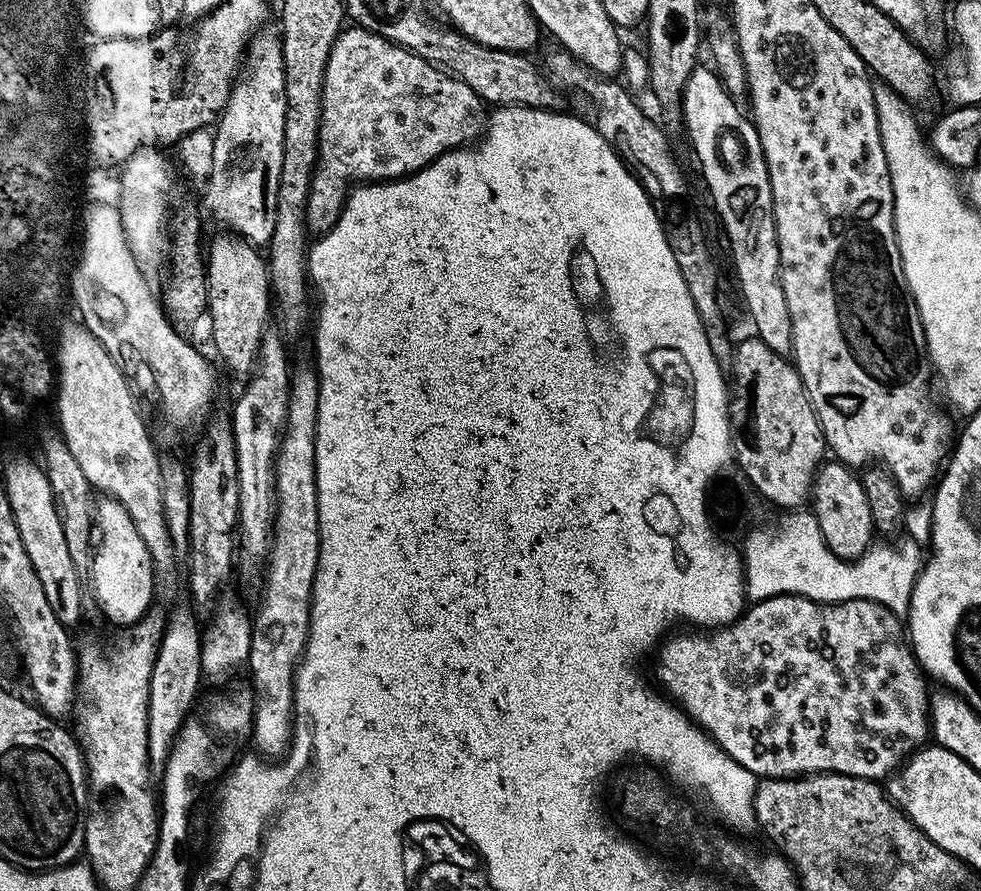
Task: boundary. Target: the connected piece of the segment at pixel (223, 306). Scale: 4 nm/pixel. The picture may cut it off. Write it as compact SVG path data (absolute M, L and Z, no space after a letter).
M224 232L206 250L205 284L207 313L210 318L212 340L225 364L241 378L251 375L260 353L261 338L272 312L271 284L267 261L243 237Z

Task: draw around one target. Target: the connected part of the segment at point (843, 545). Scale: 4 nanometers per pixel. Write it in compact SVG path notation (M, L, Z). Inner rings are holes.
M821 464L816 471L816 481L812 483L810 511L818 520L826 546L838 558L845 561L857 560L874 544L870 502L866 502L863 479L847 464Z

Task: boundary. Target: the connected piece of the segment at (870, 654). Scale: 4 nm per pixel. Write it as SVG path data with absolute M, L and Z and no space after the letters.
M774 596L768 600L755 601L741 616L734 621L733 624L726 624L719 628L711 630L680 630L688 632L680 632L669 635L667 639L659 645L658 653L660 657L656 660L656 676L660 679L659 687L675 703L684 709L684 713L688 715L694 723L699 724L713 740L716 745L726 754L730 754L730 758L734 758L734 762L738 762L742 766L746 766L746 770L753 772L757 778L775 778L777 776L812 776L815 772L837 772L838 774L846 774L847 776L857 776L858 778L866 778L867 780L883 781L899 769L902 761L911 756L917 748L921 747L929 739L930 736L930 690L924 686L925 677L922 675L922 669L910 647L909 641L906 639L906 628L902 623L901 617L890 611L886 606L880 605L878 602L868 600L852 600L842 601L841 604L823 604L818 601L812 601L802 596Z

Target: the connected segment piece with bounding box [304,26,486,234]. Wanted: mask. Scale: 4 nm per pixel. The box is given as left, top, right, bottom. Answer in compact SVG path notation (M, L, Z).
M359 26L345 27L330 50L320 91L318 159L304 206L307 231L315 234L330 231L344 208L346 189L353 182L387 182L411 176L442 153L471 145L486 127L483 107L480 95L470 90L466 82L456 79L431 60L423 60L409 48L394 44L377 32Z

